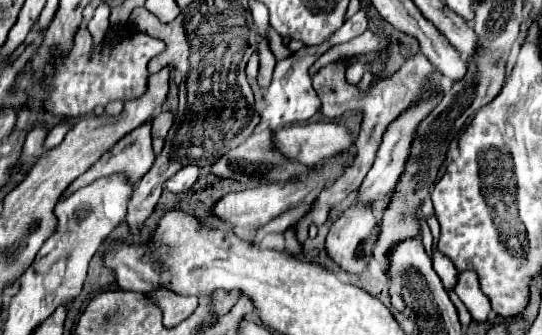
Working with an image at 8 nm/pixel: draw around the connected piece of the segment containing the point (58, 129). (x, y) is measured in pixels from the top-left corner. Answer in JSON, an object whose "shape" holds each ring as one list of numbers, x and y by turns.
{"shape":[[63,121,63,123,55,125,55,127,51,129,51,133,49,133,47,141,45,141,45,149,51,149,51,147,59,145,59,143,65,139,67,131,71,131,71,127,73,127,73,125,71,125,71,123,67,123,67,121]]}

